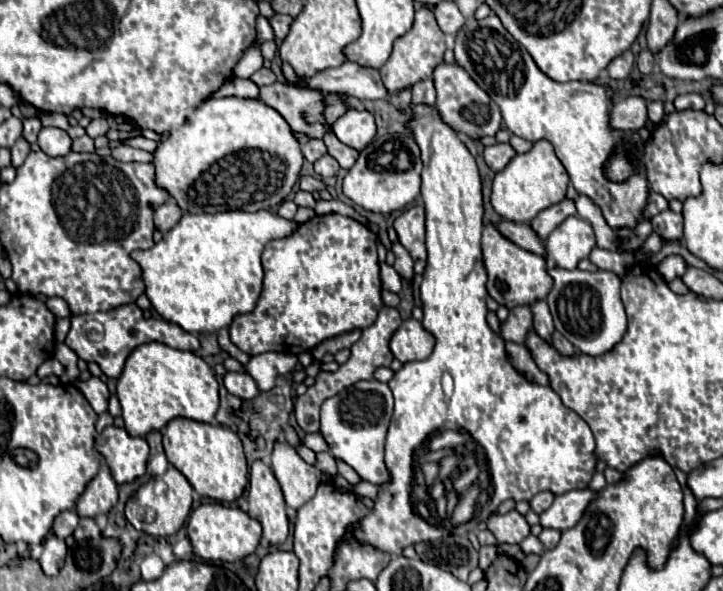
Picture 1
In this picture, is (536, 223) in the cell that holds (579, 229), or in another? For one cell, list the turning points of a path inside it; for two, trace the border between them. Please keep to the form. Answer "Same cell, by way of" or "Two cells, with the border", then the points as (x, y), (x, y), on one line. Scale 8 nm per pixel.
Two cells, with the border (544, 243), (557, 226), (560, 226), (569, 216), (577, 215)

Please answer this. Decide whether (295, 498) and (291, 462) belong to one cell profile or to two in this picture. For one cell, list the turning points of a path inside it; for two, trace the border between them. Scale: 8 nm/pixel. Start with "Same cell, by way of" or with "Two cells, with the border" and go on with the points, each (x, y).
Same cell, by way of (286, 480)

